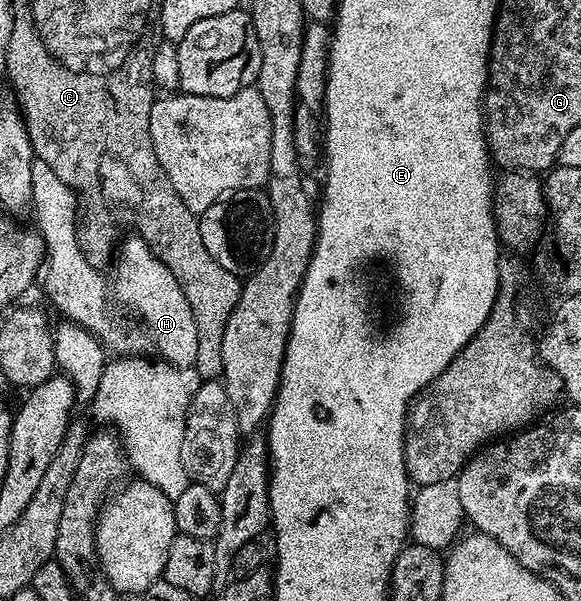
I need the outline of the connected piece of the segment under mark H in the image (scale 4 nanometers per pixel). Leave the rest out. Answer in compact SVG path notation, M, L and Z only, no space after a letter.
M35 160L32 167L32 213L38 216L36 228L42 235L42 242L46 245L46 260L44 262L44 277L46 273L46 293L50 301L62 312L65 320L73 321L75 325L83 325L89 333L94 334L107 350L118 355L153 355L168 364L179 366L193 366L198 360L198 332L192 315L192 307L172 271L164 267L154 252L146 246L146 240L137 235L123 240L120 252L116 257L114 269L114 301L134 312L138 321L129 321L118 314L114 301L110 298L110 289L102 278L103 270L88 263L84 251L78 242L78 203L76 194L63 181L56 179L56 175L48 167L48 163Z

